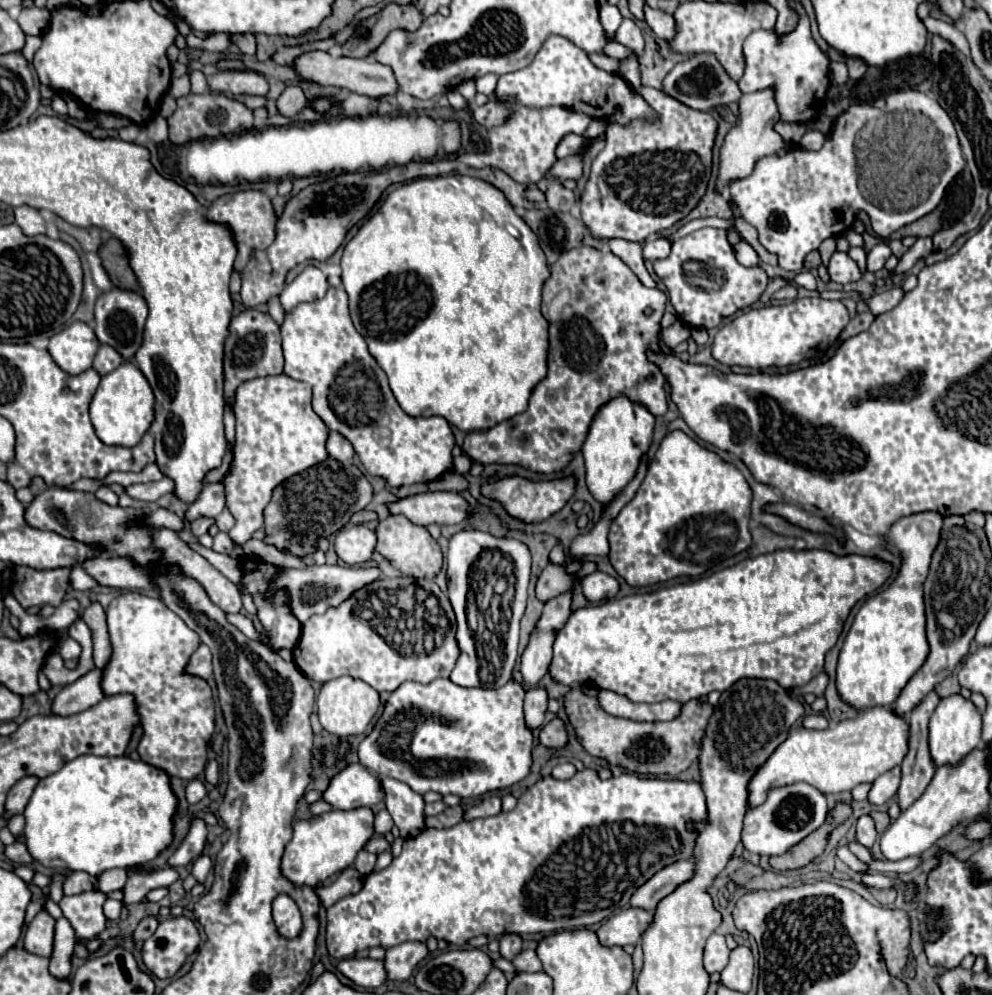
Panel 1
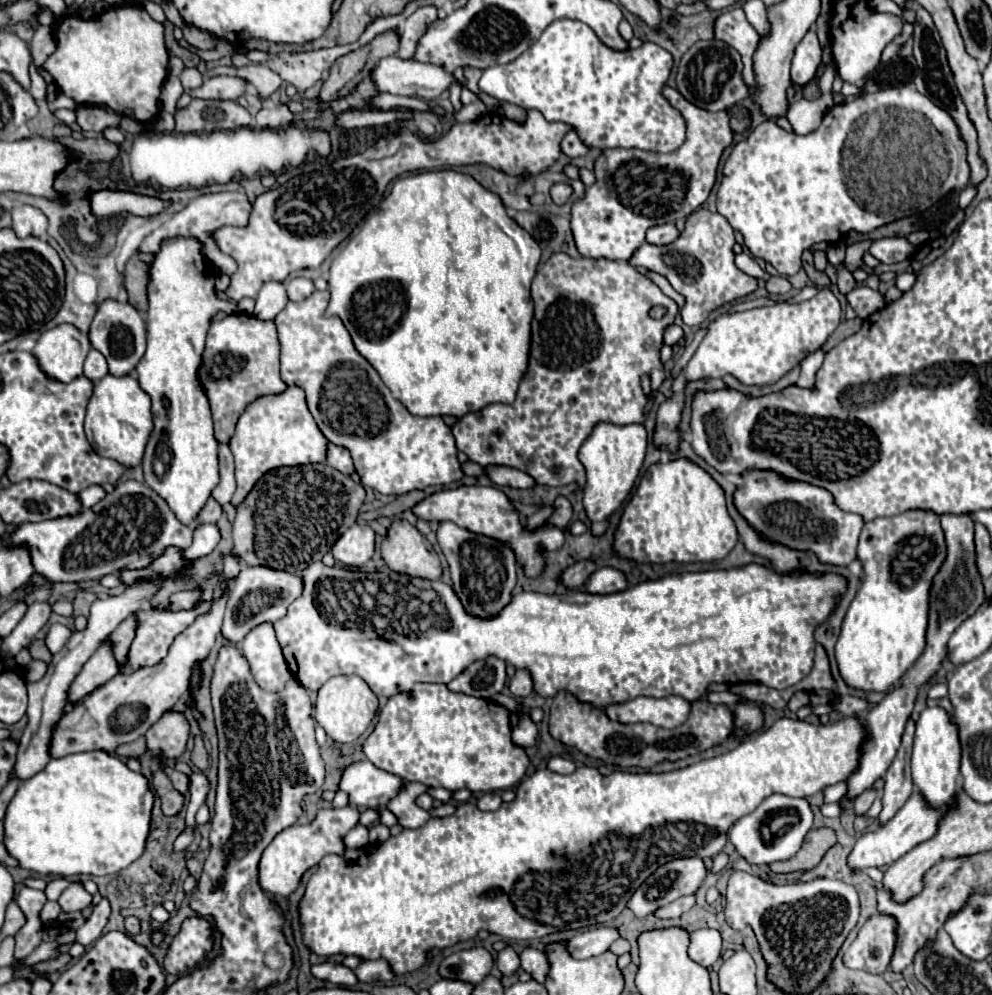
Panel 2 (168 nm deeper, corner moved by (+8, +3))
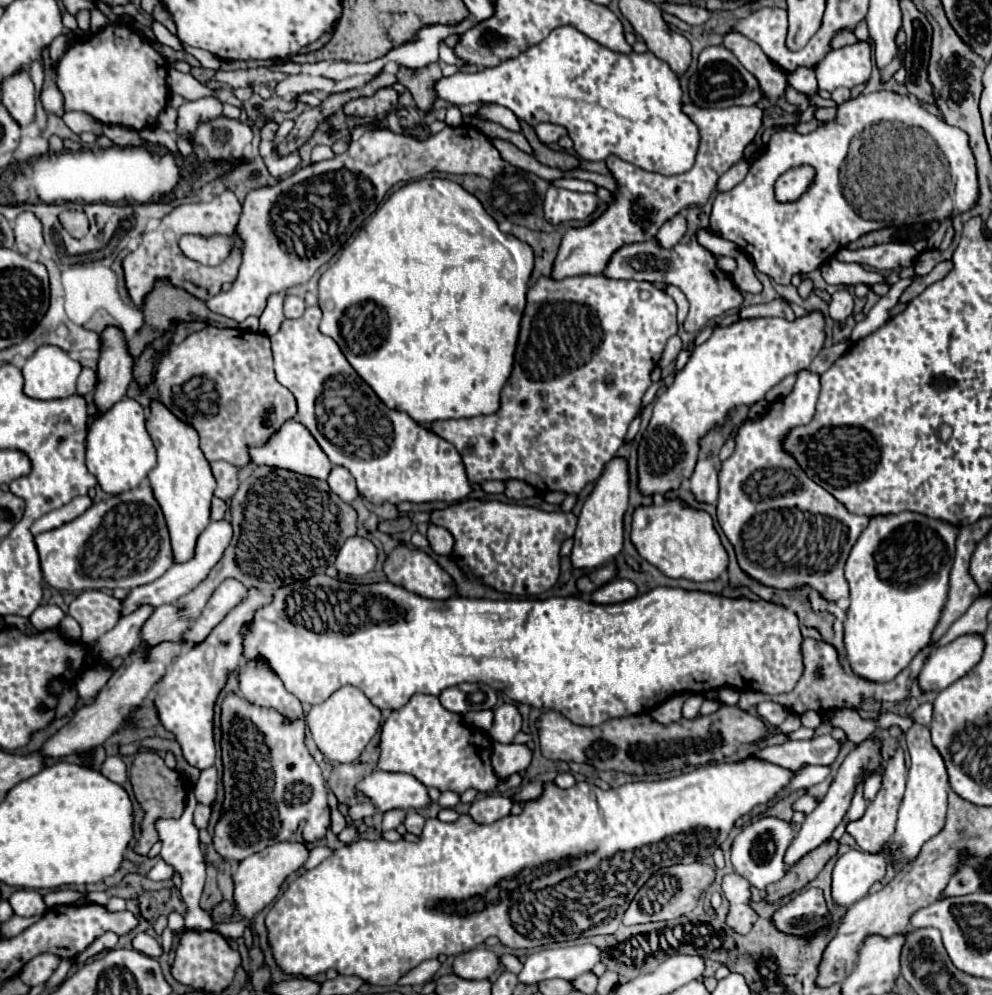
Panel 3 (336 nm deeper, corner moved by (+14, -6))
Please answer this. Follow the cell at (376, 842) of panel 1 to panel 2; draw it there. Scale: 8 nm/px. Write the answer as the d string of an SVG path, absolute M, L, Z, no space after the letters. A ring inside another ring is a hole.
M357 824L355 828L351 828L351 830L343 836L343 844L345 844L347 848L363 848L363 846L369 844L367 834L369 834L369 830L367 830L365 826Z

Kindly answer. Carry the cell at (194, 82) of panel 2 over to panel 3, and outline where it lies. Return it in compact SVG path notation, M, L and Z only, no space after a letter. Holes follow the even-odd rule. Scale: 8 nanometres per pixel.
M169 69L167 75L167 85L171 89L171 93L179 93L185 99L201 99L201 97L209 97L213 95L213 89L209 89L207 85L199 83L193 75L189 73L179 73L175 69Z

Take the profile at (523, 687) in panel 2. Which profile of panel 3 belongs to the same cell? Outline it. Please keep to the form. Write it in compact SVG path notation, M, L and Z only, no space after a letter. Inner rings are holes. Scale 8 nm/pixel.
M503 703L495 709L493 727L489 729L489 735L499 743L511 743L513 737L521 731L521 713L513 703Z

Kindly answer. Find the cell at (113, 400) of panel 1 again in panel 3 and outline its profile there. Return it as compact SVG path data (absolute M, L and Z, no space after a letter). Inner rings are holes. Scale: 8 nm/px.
M121 399L107 411L95 411L87 425L87 469L111 495L137 487L155 467L155 445L145 429L145 411L135 399Z

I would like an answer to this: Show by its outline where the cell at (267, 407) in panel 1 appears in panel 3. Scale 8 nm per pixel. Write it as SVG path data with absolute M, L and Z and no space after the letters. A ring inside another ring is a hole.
M297 419L285 421L281 425L281 429L267 439L265 445L249 447L249 457L251 457L251 465L279 467L279 469L295 471L299 475L307 475L307 477L315 477L315 479L327 479L327 475L329 475L329 471L333 467L329 463L327 455L321 451L321 447L317 447L317 441L313 439L313 435L309 435L307 427L301 425Z

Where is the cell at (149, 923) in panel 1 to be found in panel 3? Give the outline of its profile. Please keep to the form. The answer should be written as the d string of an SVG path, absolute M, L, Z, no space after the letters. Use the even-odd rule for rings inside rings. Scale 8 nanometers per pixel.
M137 933L137 935L133 937L131 945L133 945L133 949L137 949L137 951L149 955L149 957L159 957L159 955L163 953L161 945L159 945L151 935L147 935L147 933Z

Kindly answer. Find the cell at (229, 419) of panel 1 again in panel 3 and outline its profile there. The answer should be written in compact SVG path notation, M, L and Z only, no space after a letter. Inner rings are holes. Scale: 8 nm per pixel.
M213 461L211 463L211 471L217 479L217 489L215 489L215 497L229 501L233 497L233 493L239 487L239 477L237 477L237 467L233 467L231 463L221 463L221 461Z

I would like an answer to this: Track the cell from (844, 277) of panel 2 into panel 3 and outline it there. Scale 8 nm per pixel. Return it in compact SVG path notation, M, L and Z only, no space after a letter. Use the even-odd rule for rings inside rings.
M841 289L841 291L835 291L831 295L831 303L829 303L829 315L835 319L835 321L841 321L845 317L849 317L853 313L853 297L849 295L847 289Z

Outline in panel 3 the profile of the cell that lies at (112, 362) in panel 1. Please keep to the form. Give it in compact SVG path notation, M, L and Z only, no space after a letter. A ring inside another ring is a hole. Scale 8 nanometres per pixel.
M83 367L81 375L77 379L77 393L87 395L87 393L91 393L95 389L95 385L97 385L97 373L93 369L89 369L89 367Z

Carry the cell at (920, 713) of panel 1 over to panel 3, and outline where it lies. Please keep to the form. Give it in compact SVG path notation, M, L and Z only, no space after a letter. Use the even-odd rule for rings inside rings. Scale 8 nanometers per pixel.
M899 747L895 751L895 755L885 763L885 771L883 771L883 783L881 783L881 789L877 793L877 797L869 803L865 815L859 819L859 821L853 821L847 825L847 833L851 833L857 841L857 845L863 849L863 851L879 851L891 837L893 837L893 831L895 831L895 821L897 821L897 809L901 805L901 795L905 791L905 777L907 777L907 767L905 767L905 753L903 749Z

